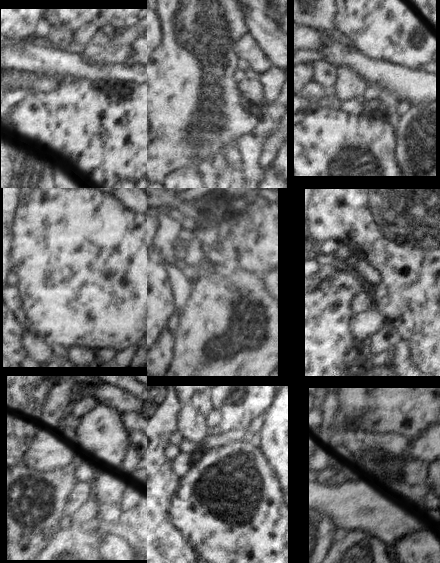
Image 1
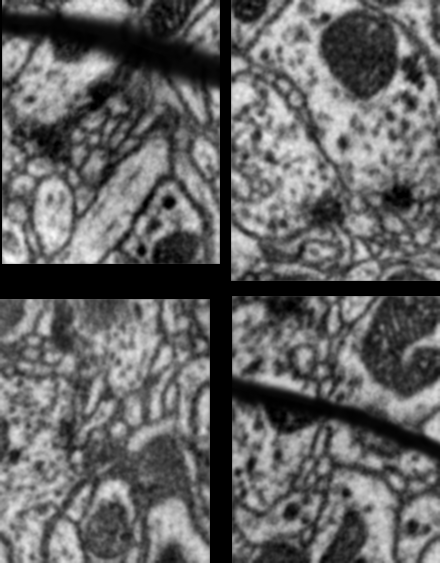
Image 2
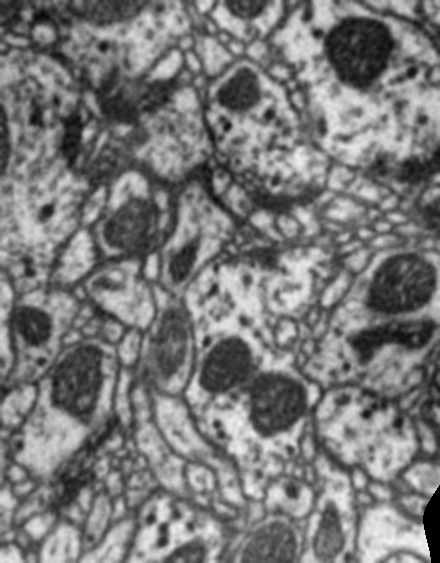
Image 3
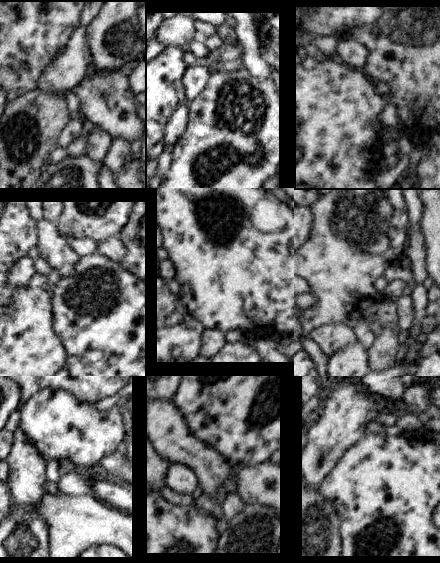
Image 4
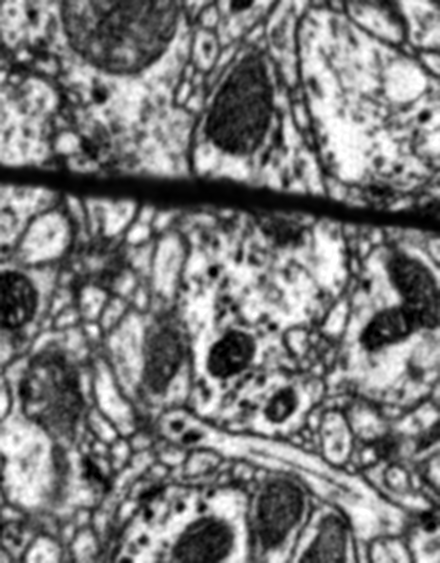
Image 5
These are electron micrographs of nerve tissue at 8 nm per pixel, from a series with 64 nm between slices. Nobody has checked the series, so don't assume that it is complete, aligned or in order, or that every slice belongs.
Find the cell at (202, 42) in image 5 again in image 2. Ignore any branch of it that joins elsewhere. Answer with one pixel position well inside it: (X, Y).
(194, 375)

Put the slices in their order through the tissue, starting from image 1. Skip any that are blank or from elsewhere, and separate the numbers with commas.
1, 5, 4, 3, 2

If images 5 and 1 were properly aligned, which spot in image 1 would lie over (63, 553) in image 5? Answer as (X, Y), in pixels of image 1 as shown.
(209, 174)

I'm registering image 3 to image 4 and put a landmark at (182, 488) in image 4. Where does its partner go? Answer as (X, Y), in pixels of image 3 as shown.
(199, 484)

